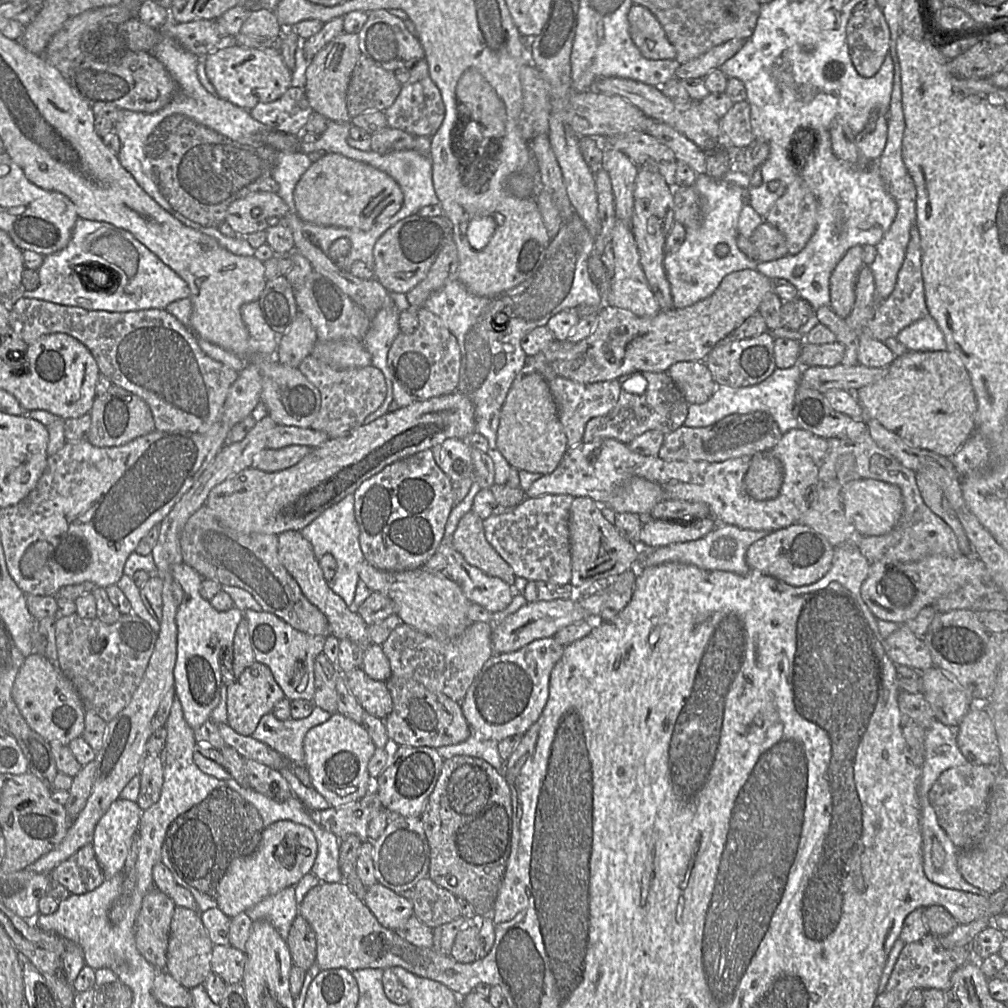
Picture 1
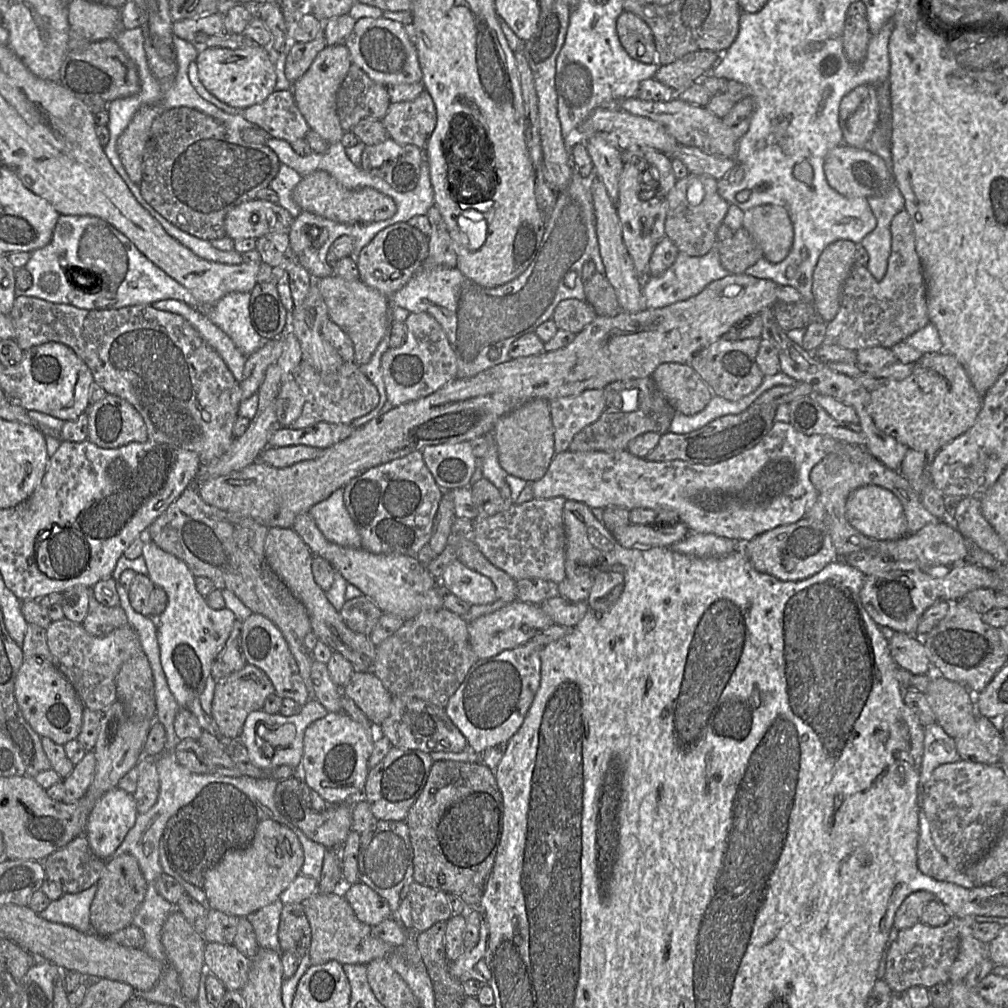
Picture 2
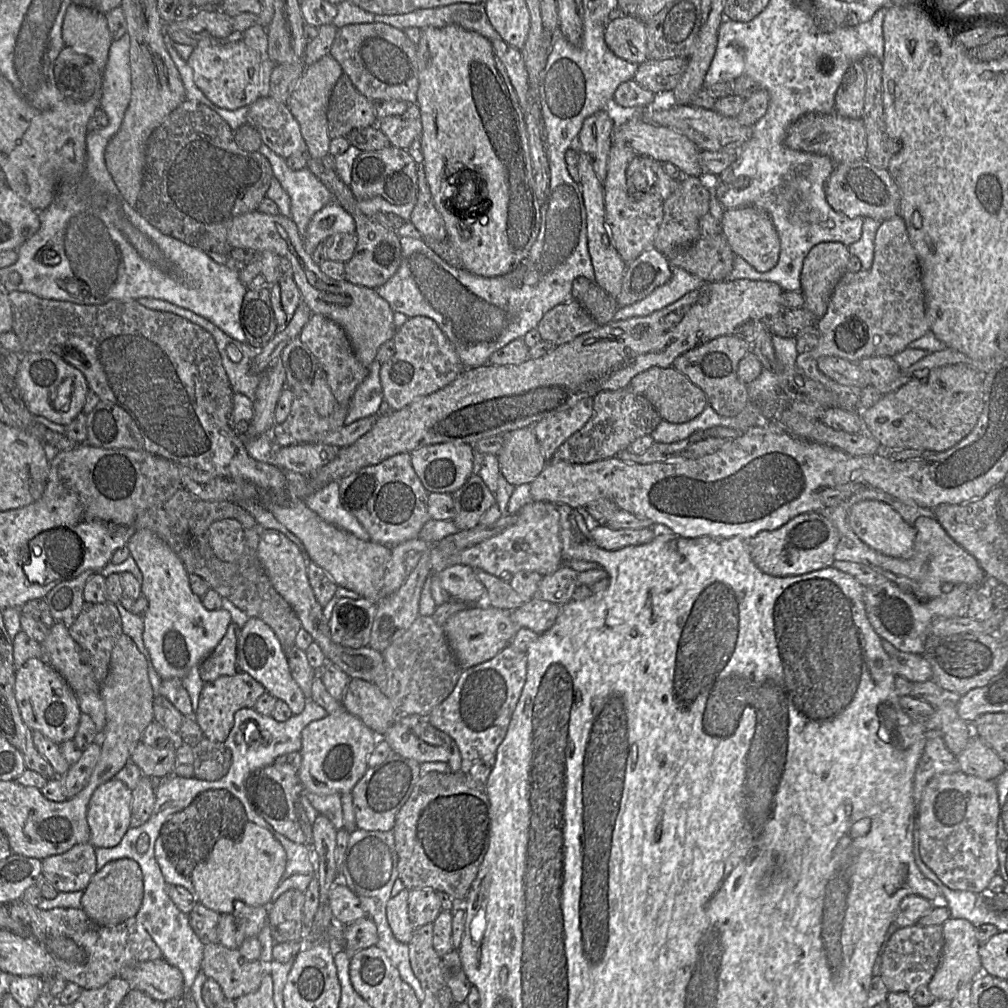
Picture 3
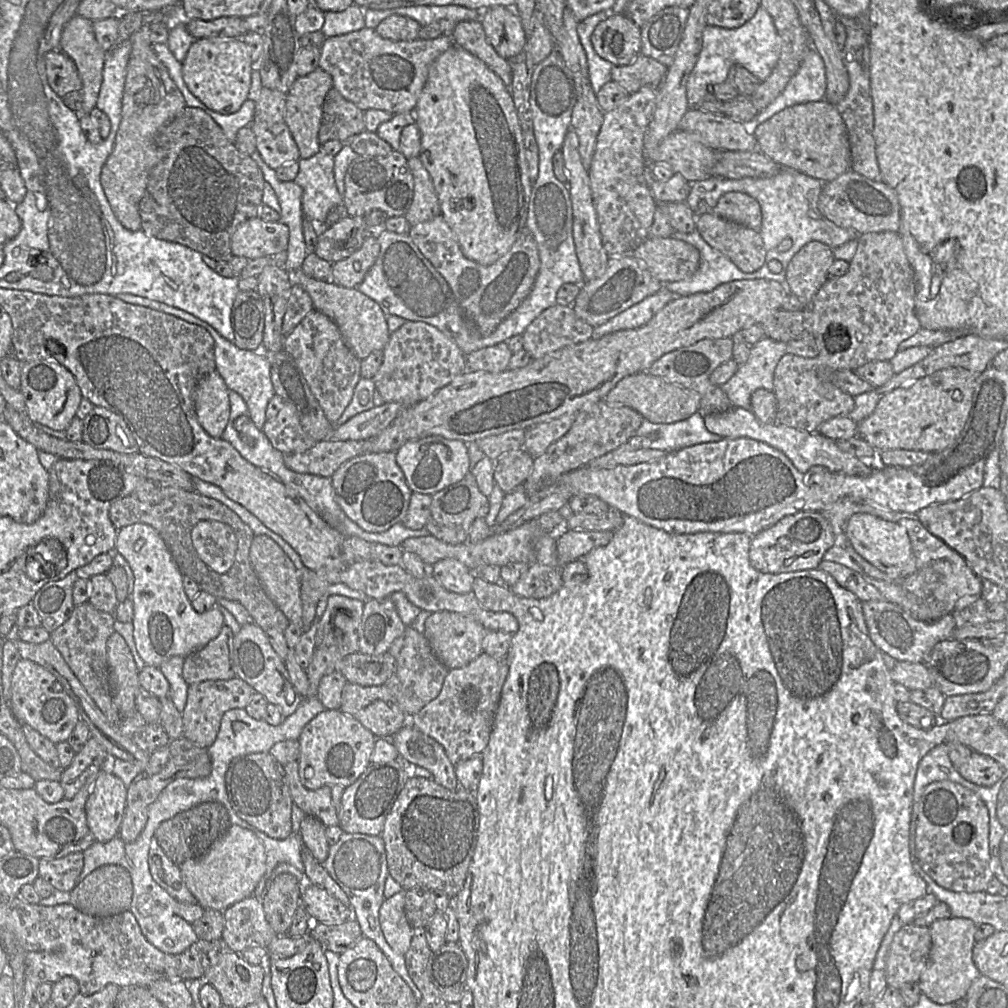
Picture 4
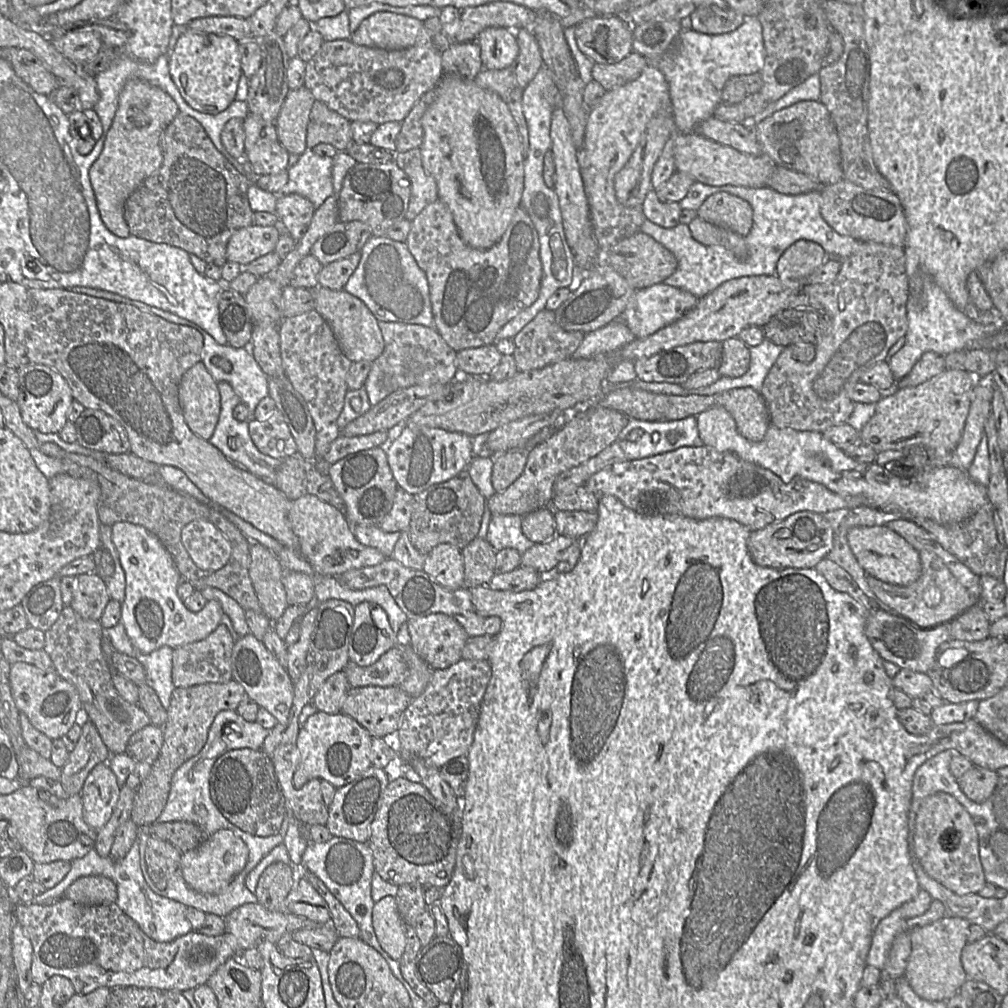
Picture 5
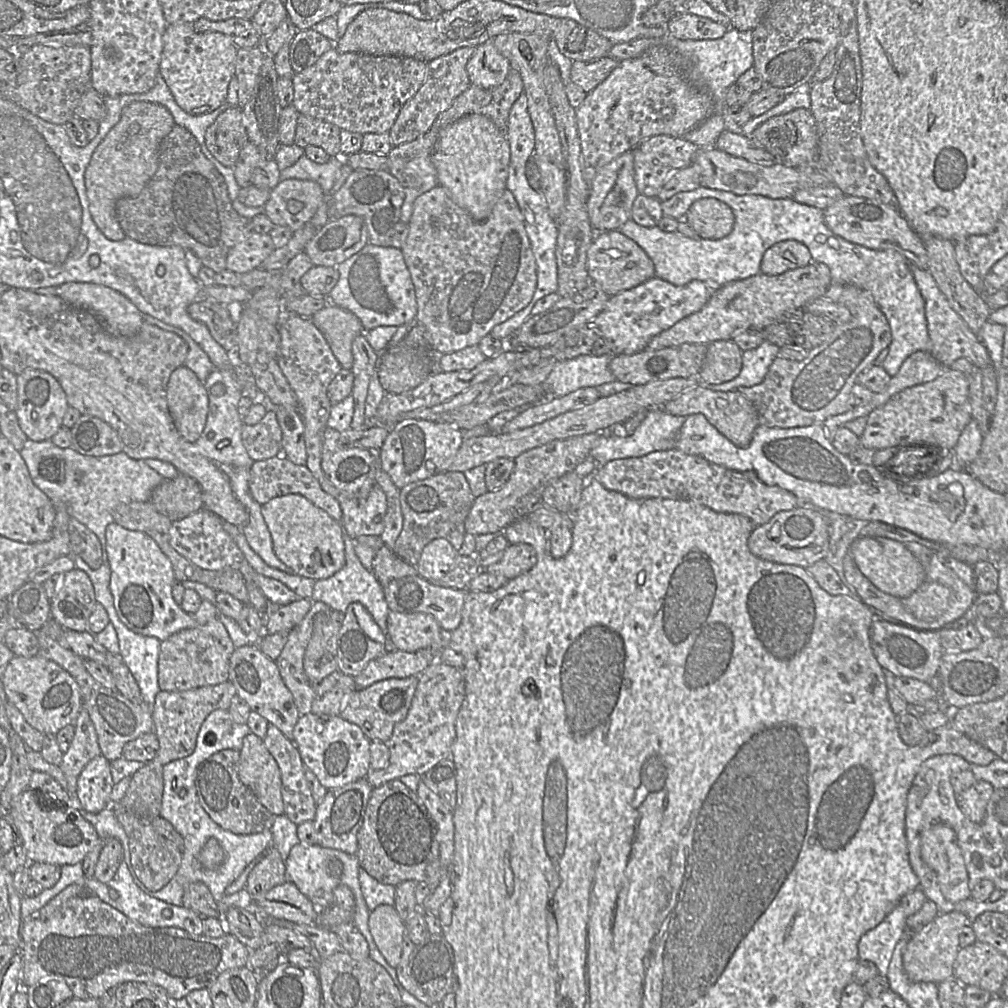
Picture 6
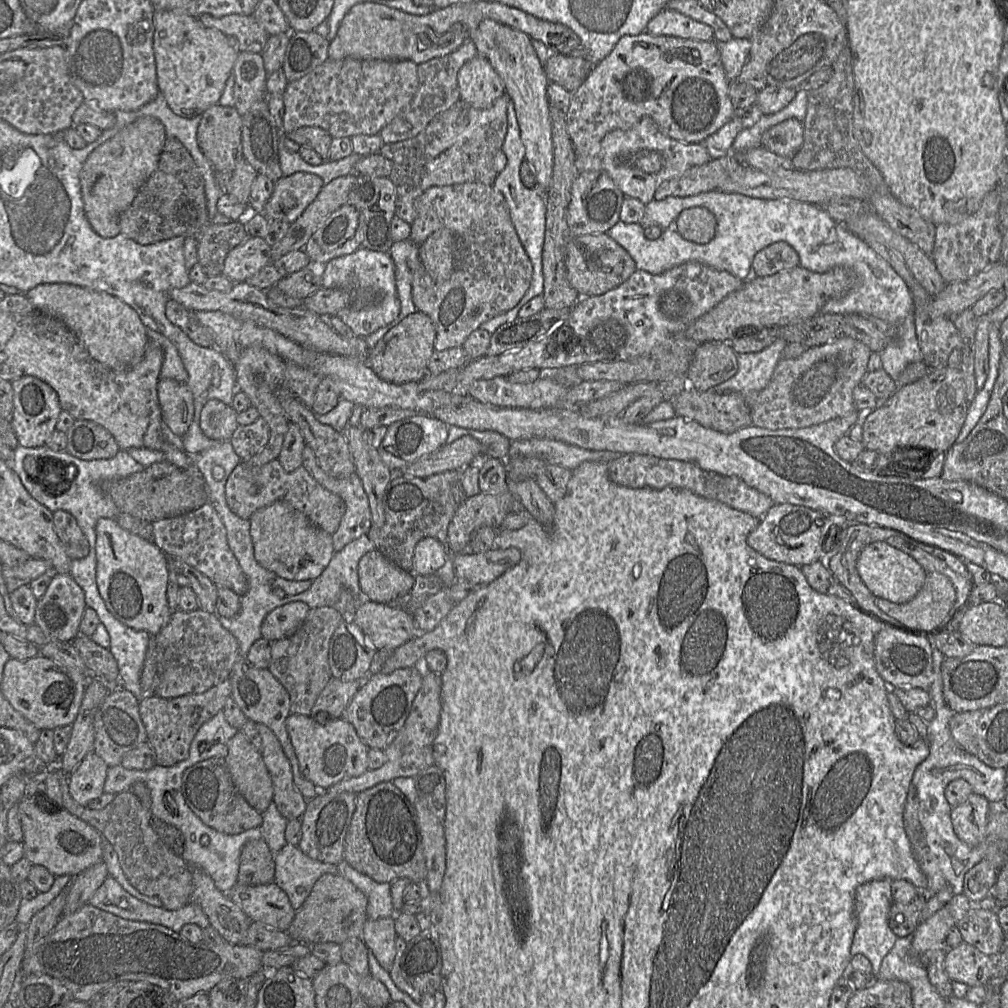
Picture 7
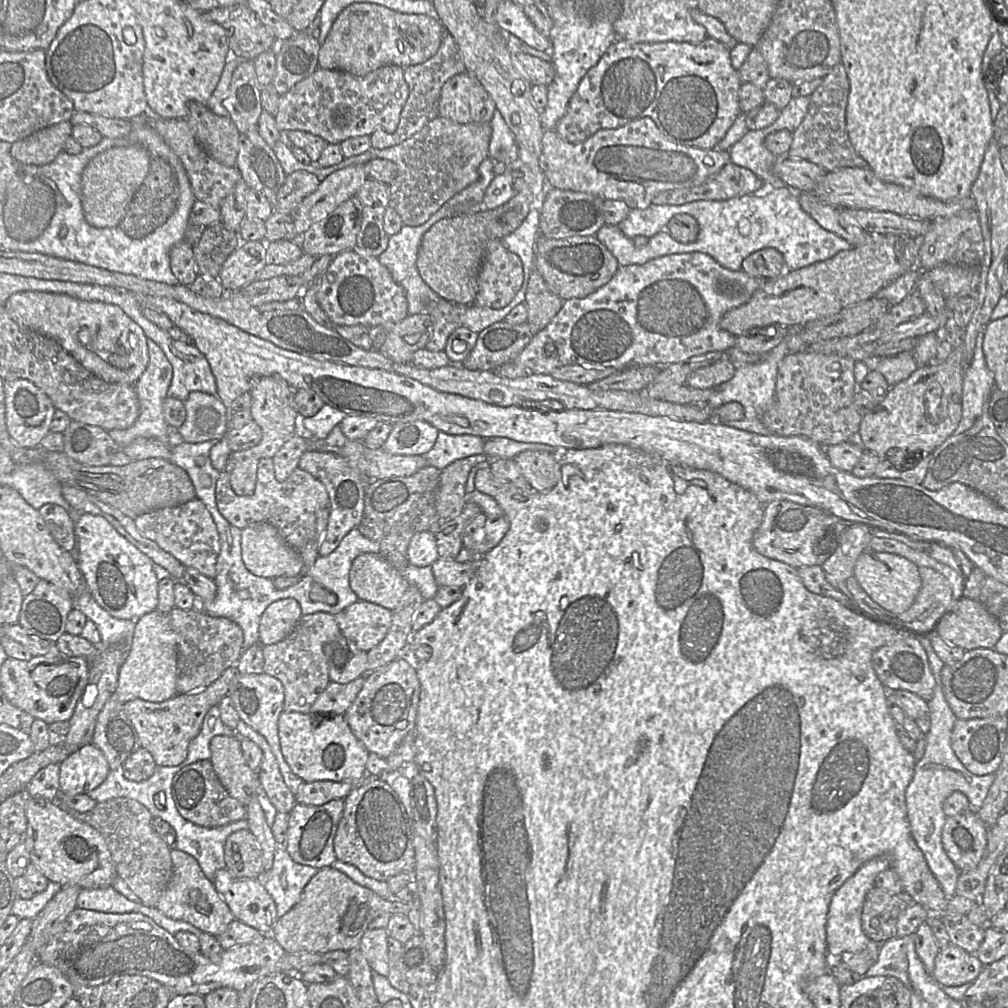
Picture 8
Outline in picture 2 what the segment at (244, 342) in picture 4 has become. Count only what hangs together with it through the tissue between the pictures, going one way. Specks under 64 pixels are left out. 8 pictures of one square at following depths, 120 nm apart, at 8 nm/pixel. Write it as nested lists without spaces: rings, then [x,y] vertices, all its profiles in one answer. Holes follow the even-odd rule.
[[[276,281],[257,283],[250,291],[249,314],[253,328],[265,340],[282,337],[287,324],[287,310],[283,306],[276,286]]]

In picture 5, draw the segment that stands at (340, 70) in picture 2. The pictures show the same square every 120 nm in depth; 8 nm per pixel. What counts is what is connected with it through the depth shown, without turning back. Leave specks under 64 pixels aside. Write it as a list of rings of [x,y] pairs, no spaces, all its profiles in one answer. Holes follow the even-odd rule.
[[[305,86],[289,90],[275,121],[277,140],[291,154],[307,150],[306,134],[315,98]]]

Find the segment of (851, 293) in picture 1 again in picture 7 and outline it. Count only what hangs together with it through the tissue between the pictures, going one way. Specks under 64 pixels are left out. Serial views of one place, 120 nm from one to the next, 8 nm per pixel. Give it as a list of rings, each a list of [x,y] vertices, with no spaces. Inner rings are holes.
[[[779,241],[766,246],[755,254],[751,264],[752,276],[771,276],[798,265],[797,252],[788,243]]]

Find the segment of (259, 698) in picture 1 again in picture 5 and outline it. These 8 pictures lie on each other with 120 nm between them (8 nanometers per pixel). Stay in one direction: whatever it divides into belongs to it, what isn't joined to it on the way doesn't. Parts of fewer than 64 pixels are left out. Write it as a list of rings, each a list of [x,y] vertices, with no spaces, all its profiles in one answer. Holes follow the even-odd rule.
[[[233,679],[227,683],[205,683],[173,691],[167,708],[167,721],[162,727],[162,747],[149,774],[135,790],[129,819],[138,828],[149,828],[156,822],[166,805],[174,772],[202,750],[215,716],[220,711],[236,711],[245,695],[243,686]]]

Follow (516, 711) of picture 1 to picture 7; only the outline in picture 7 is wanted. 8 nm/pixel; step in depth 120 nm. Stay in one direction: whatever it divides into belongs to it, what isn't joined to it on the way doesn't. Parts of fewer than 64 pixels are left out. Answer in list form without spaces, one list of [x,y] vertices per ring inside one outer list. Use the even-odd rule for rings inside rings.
[[[423,669],[423,678],[422,685],[415,696],[415,699],[412,703],[410,713],[405,721],[405,724],[398,736],[388,745],[384,750],[385,752],[385,763],[376,770],[367,770],[364,774],[359,777],[353,777],[346,780],[342,780],[329,789],[323,791],[330,792],[352,792],[358,794],[366,789],[369,789],[381,782],[393,781],[398,777],[415,777],[420,771],[434,765],[434,756],[433,756],[433,742],[438,732],[438,726],[440,721],[441,714],[441,675],[440,673],[425,671]]]

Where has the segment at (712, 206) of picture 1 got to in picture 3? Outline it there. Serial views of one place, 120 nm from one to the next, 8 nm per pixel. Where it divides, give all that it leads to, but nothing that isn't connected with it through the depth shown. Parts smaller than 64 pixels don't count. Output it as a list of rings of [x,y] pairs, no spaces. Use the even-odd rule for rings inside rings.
[[[673,268],[672,276],[667,283],[654,289],[642,300],[619,308],[613,317],[613,321],[650,315],[676,302],[687,293],[700,287],[703,283],[705,282],[702,279],[686,270]]]

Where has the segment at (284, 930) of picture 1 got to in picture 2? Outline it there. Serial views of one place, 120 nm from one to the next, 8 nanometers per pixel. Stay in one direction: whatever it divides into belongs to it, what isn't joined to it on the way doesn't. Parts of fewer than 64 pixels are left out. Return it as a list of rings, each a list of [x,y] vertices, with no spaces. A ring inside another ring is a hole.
[[[276,899],[271,904],[248,916],[259,948],[282,953],[278,938],[281,911],[284,904]]]

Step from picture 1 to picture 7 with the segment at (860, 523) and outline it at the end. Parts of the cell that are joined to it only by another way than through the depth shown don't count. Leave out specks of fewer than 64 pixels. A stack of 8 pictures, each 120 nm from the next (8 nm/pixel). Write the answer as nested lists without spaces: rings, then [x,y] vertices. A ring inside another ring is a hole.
[[[885,541],[865,546],[858,556],[856,567],[861,580],[873,595],[895,604],[910,601],[923,586],[927,574],[915,559]]]

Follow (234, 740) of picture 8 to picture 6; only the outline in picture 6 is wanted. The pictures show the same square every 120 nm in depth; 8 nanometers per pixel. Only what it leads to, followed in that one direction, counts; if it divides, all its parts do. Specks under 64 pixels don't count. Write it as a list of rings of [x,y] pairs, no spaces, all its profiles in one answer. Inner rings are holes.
[[[249,733],[239,752],[240,781],[253,791],[269,812],[275,816],[284,814],[279,767],[263,739]]]

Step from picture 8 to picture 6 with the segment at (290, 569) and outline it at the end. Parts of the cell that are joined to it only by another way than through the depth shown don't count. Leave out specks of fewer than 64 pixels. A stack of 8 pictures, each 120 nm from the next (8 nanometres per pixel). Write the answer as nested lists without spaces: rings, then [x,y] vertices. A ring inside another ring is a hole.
[[[289,494],[273,498],[262,505],[261,514],[271,534],[277,557],[291,569],[291,573],[321,580],[334,575],[345,565],[341,522],[334,520],[302,495]]]

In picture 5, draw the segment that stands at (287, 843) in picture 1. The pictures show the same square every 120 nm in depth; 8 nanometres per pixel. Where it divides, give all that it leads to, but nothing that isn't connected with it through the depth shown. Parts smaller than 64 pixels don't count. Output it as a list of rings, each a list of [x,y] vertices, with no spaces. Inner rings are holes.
[[[231,830],[217,831],[197,848],[182,854],[180,868],[183,878],[187,885],[200,893],[220,892],[244,869],[248,853],[246,844]]]

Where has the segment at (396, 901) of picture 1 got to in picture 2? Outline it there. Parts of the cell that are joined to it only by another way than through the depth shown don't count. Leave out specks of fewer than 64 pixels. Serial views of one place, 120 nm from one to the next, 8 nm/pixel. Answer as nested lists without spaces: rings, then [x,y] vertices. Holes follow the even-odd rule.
[[[363,883],[352,884],[343,896],[357,918],[371,927],[393,915],[388,902]]]

